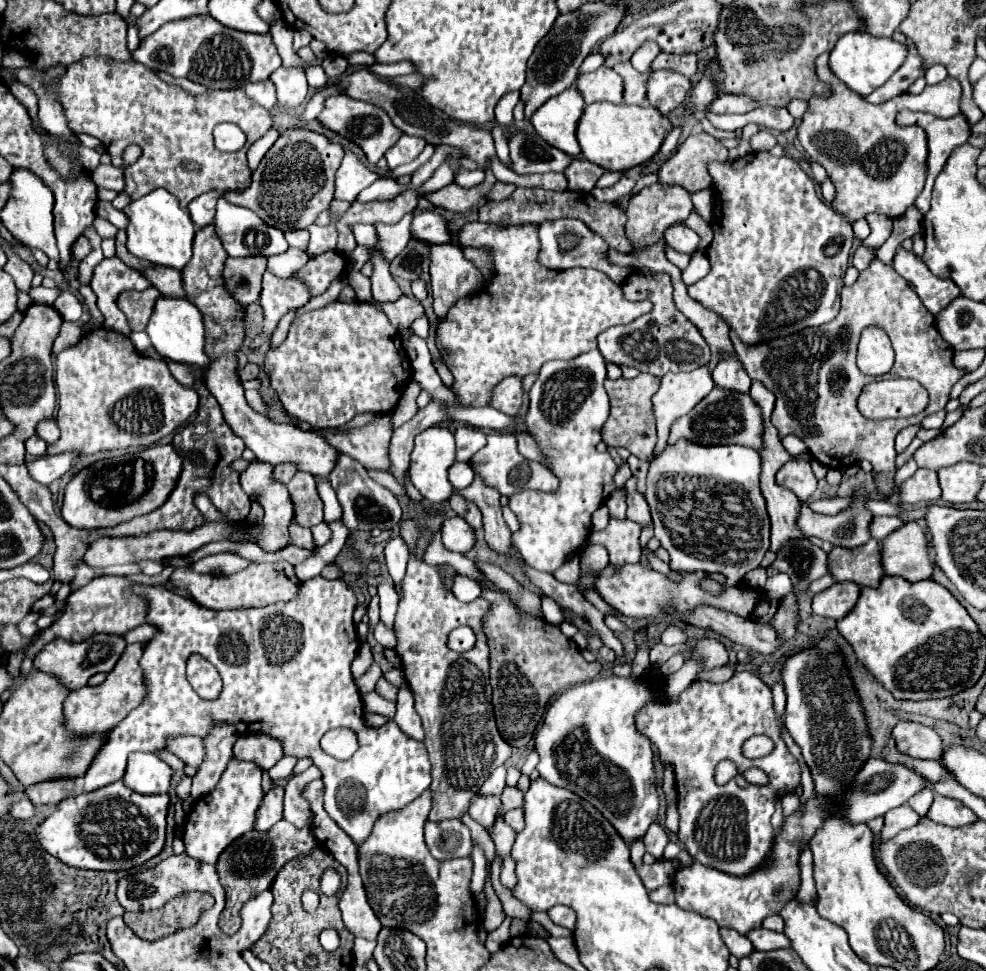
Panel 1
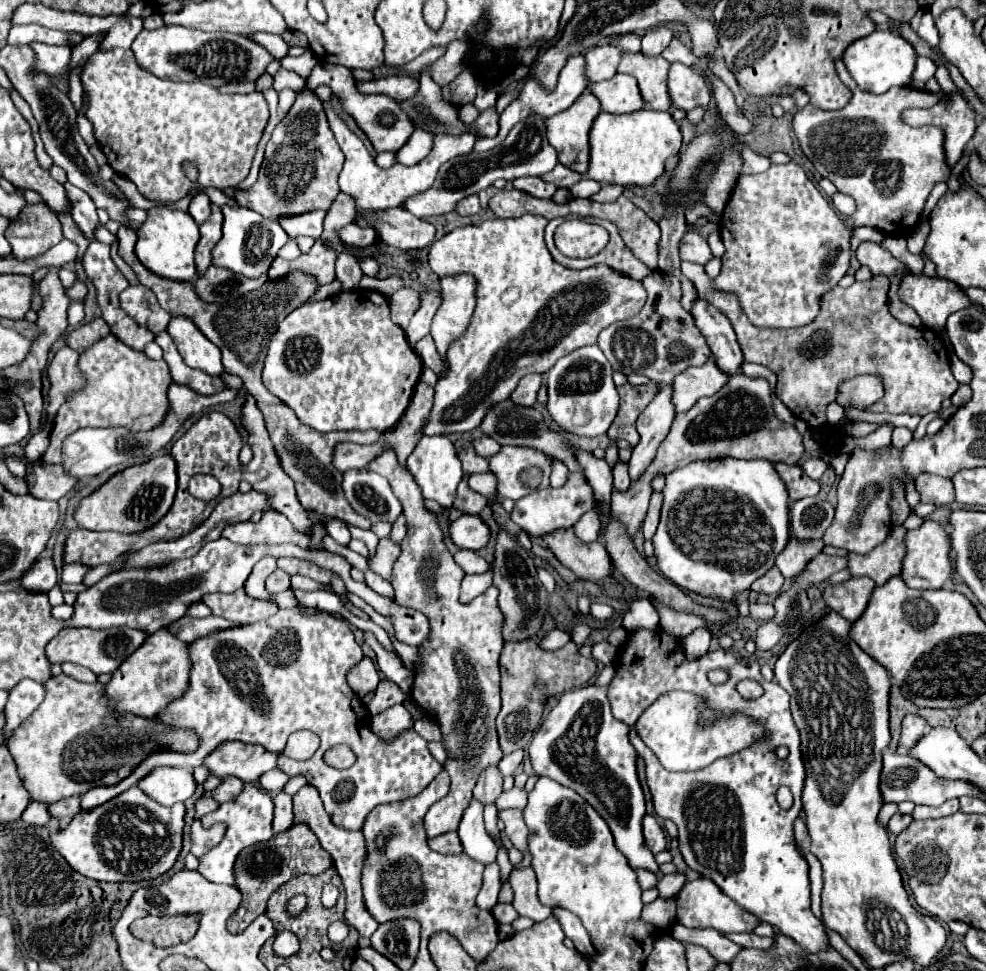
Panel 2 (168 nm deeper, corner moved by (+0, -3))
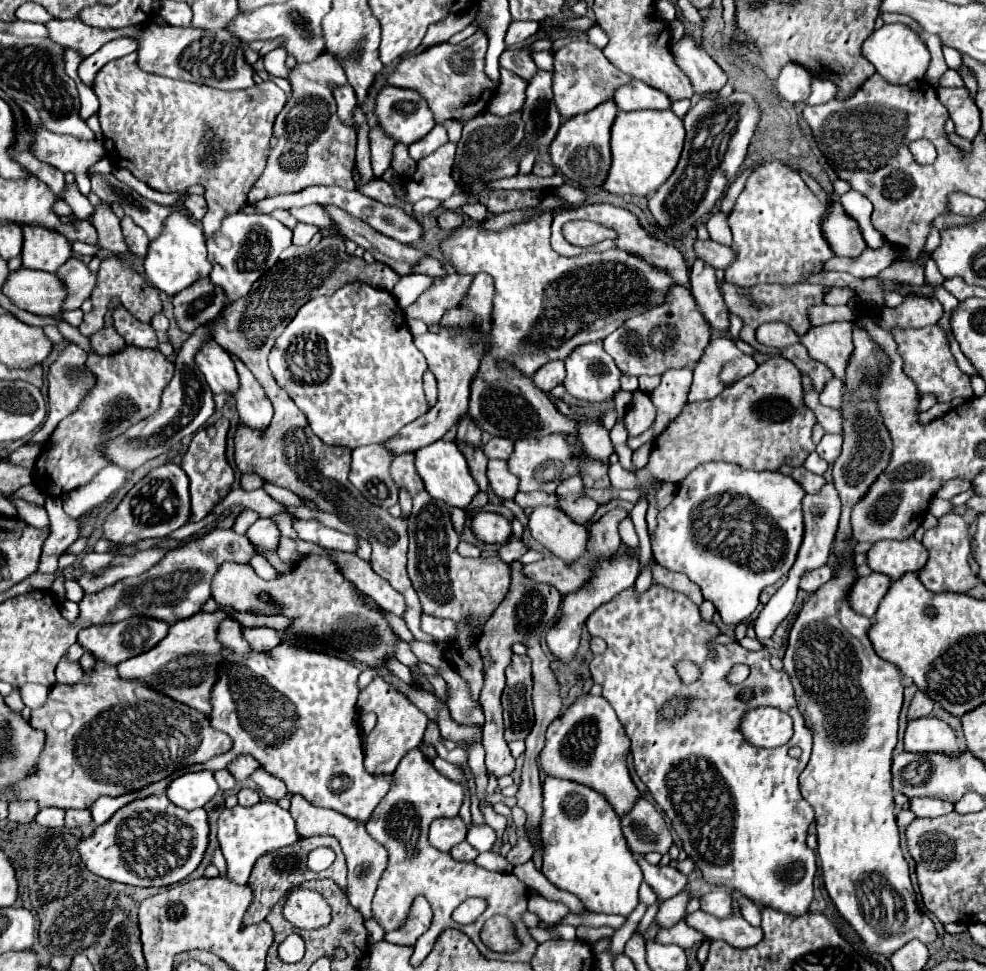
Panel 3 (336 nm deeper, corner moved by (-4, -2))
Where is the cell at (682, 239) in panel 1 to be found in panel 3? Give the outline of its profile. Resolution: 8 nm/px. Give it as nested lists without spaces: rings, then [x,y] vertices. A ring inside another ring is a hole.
[[[696,240],[694,250],[698,258],[704,258],[704,262],[708,262],[712,268],[720,270],[726,270],[736,260],[736,252],[730,246],[722,246],[712,240]]]

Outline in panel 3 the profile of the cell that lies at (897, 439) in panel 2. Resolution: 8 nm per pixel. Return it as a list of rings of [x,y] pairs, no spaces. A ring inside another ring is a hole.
[[[950,402],[936,403],[929,410],[926,410],[926,412],[922,412],[922,414],[920,414],[920,422],[932,422],[932,420],[942,417],[950,409]]]

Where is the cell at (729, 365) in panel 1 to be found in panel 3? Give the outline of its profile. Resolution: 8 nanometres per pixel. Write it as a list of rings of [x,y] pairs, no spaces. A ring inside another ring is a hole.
[[[700,258],[694,260],[690,270],[690,292],[706,322],[718,330],[728,330],[728,308],[724,306],[714,268],[704,264]]]

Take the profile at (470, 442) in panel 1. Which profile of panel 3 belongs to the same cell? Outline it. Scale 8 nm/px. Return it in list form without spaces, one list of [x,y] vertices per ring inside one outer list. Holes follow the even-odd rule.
[[[492,438],[484,446],[484,454],[488,458],[500,458],[500,460],[508,460],[512,450],[514,450],[514,442],[508,440],[508,438]]]

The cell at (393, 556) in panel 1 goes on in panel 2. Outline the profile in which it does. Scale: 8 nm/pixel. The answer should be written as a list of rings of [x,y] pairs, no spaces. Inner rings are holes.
[[[400,515],[400,519],[396,519],[396,523],[392,525],[392,533],[390,533],[390,537],[392,537],[392,541],[394,543],[402,543],[402,539],[404,539],[404,535],[406,535],[406,519],[404,519],[404,515]]]

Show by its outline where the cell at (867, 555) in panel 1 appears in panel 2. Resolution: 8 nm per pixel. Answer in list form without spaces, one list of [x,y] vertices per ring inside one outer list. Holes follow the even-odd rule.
[[[904,527],[892,529],[884,543],[874,547],[866,555],[848,555],[848,571],[852,577],[870,577],[878,587],[884,585],[890,577],[900,575],[902,557],[904,557]]]

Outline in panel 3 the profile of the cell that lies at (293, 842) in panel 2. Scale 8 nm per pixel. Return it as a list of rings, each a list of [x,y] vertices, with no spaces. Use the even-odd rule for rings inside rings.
[[[312,836],[312,838],[300,838],[296,844],[292,846],[286,846],[284,850],[274,850],[272,854],[266,854],[264,858],[260,858],[260,862],[256,862],[252,874],[250,874],[250,886],[254,888],[254,898],[252,898],[252,904],[248,906],[246,910],[246,916],[244,916],[244,922],[246,924],[260,924],[264,922],[264,918],[268,916],[268,912],[276,906],[276,902],[280,898],[284,898],[292,888],[308,882],[308,880],[320,880],[320,878],[330,878],[334,880],[342,890],[344,894],[348,894],[346,890],[346,862],[344,862],[344,854],[340,850],[340,844],[336,842],[336,838],[330,838],[330,836]],[[318,846],[328,846],[336,852],[336,860],[330,868],[326,868],[324,872],[316,874],[312,870],[308,870],[306,866],[306,856],[318,848]]]

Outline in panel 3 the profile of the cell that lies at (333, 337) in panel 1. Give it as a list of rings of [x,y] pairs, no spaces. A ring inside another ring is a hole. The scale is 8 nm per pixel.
[[[350,282],[330,296],[306,302],[276,338],[268,362],[278,386],[288,392],[294,404],[306,414],[312,432],[328,446],[354,450],[366,444],[384,444],[406,424],[430,410],[422,388],[422,374],[428,368],[426,358],[412,342],[402,308],[390,292],[362,282]]]

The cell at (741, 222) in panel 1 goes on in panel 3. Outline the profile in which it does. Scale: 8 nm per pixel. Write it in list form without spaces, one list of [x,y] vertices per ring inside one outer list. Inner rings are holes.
[[[782,162],[756,166],[730,212],[734,234],[732,248],[738,252],[736,262],[726,270],[728,282],[736,286],[756,284],[800,284],[804,278],[822,272],[822,262],[832,258],[832,250],[822,236],[820,218],[826,206],[818,202],[798,172]]]

